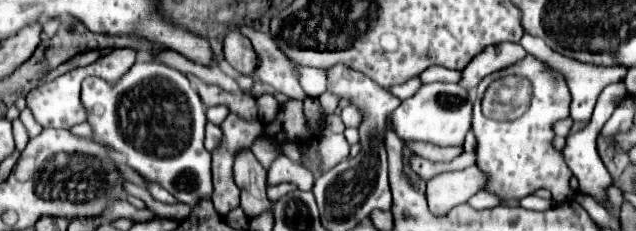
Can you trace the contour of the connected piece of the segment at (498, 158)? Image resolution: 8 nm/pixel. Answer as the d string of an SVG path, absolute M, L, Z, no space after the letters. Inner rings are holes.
M525 56L515 66L509 66L507 70L486 76L479 83L477 92L478 97L472 109L471 130L477 140L477 148L475 148L477 166L487 178L487 182L481 190L499 196L503 202L525 198L539 188L547 188L553 194L555 202L565 202L565 200L573 198L575 190L571 190L571 186L569 186L571 170L563 162L561 152L553 150L553 146L551 146L551 140L553 140L551 126L557 120L569 116L571 94L569 94L565 78L559 72L551 70L541 60L537 60L535 56ZM513 74L525 76L533 86L533 100L531 100L529 110L513 122L497 122L497 120L485 118L481 112L481 100L486 89L495 80Z

